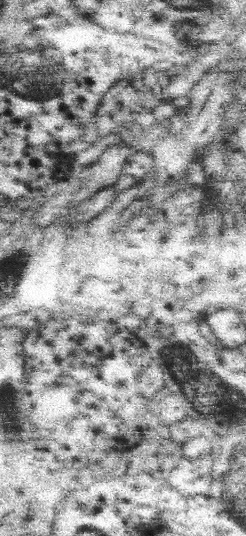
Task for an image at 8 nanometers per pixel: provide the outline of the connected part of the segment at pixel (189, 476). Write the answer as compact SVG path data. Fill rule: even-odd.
M214 456L204 459L182 458L171 471L165 486L179 491L184 497L207 495L213 481Z

